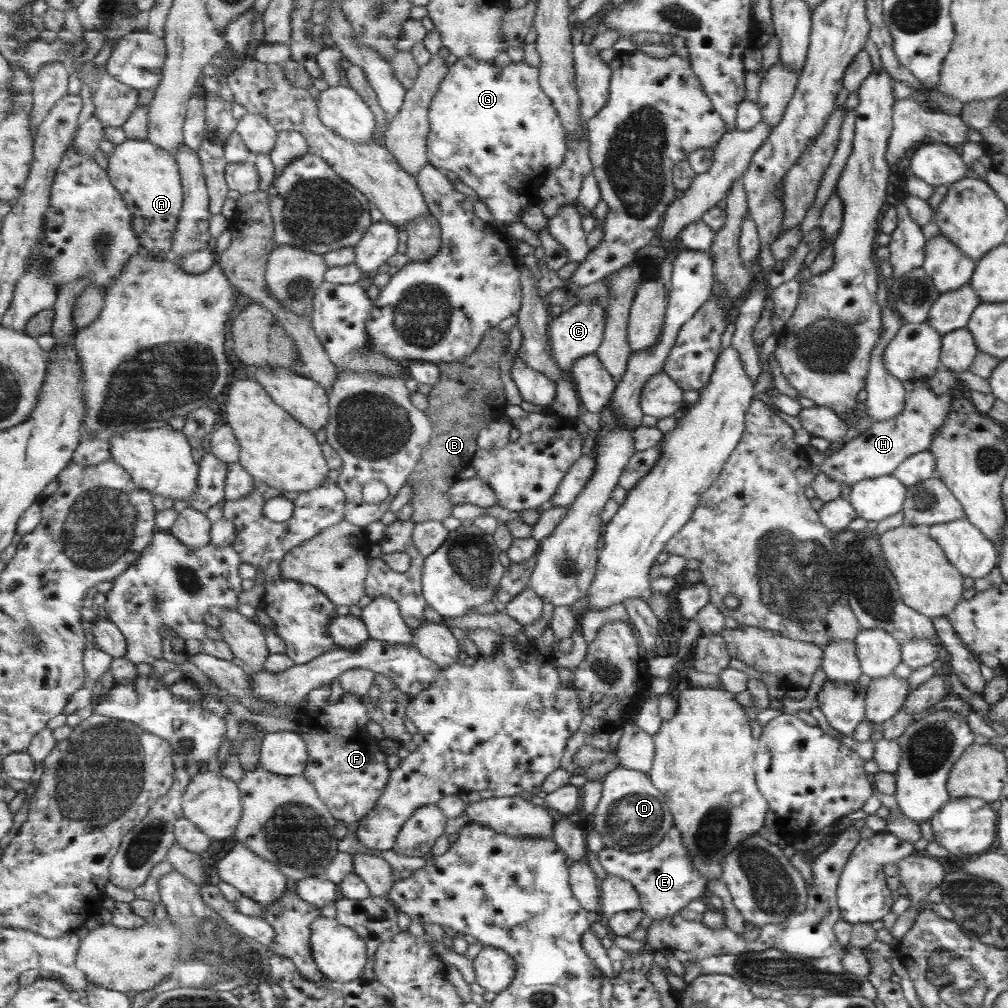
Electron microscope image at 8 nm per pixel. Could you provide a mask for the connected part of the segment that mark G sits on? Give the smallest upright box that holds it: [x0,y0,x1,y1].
[429,57,571,223]

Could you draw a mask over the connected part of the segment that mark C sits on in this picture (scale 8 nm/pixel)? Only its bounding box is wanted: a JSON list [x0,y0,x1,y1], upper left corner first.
[550,302,608,371]

